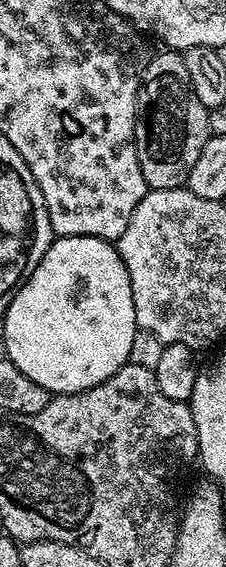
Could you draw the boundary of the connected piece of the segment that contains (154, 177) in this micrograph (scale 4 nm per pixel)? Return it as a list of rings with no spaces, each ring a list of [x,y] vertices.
[[[173,49],[162,50],[162,55],[154,54],[145,72],[141,74],[141,88],[137,94],[137,120],[135,121],[135,149],[139,157],[139,165],[143,169],[146,188],[154,191],[175,189],[188,184],[191,169],[195,169],[195,161],[199,161],[199,153],[203,153],[203,145],[207,145],[210,137],[209,108],[195,97],[195,89],[191,89],[191,77],[187,73],[184,54]]]

